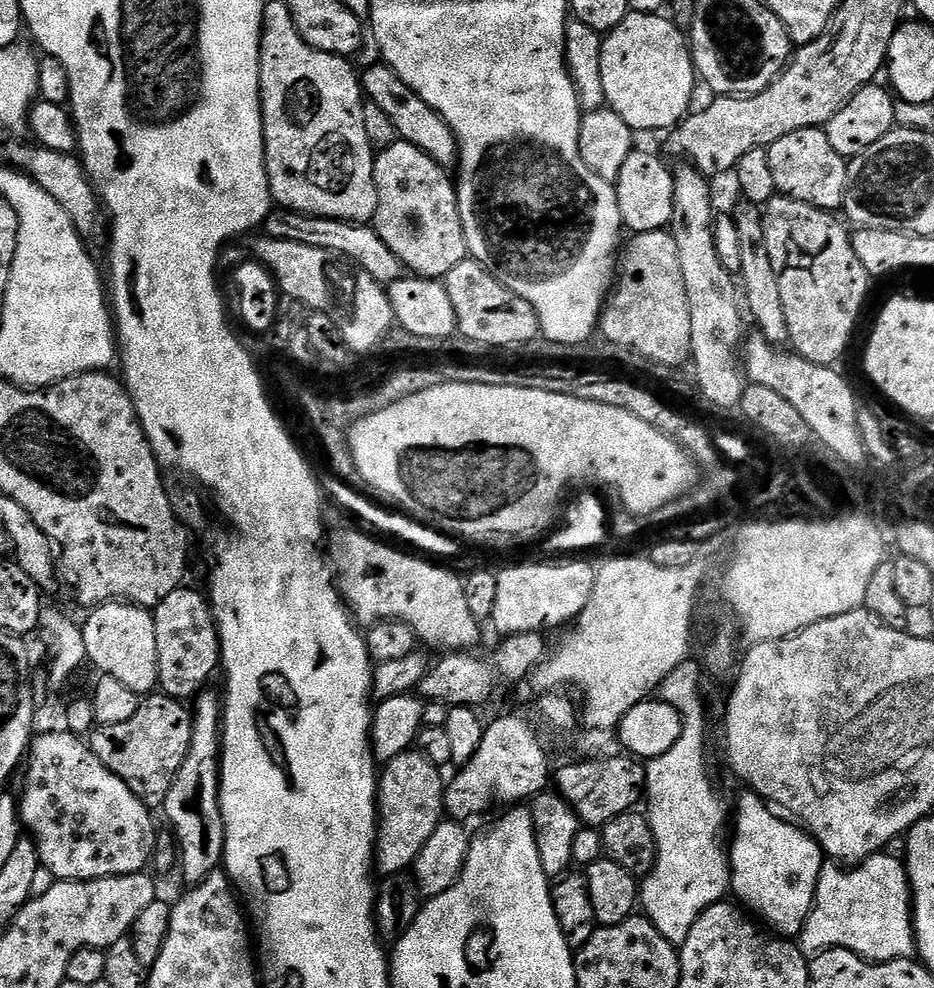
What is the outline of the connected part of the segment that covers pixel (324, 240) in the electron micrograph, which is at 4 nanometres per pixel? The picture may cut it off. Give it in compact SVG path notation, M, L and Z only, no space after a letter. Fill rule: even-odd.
M276 206L264 219L262 232L270 240L302 242L302 246L314 246L329 254L341 252L346 259L353 260L357 264L357 269L368 272L377 282L385 286L404 279L406 275L400 255L381 238L375 227L364 222L331 220L325 216L308 216L298 210Z

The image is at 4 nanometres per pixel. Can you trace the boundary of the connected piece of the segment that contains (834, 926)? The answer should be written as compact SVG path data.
M881 850L847 870L836 862L825 863L820 871L816 905L800 932L798 943L805 954L845 948L869 962L911 957L917 951L916 929L905 861L890 858Z

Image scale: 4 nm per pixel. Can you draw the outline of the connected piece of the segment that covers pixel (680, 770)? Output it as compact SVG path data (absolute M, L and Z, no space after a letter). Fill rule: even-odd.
M689 658L684 660L674 671L663 680L658 689L659 699L664 701L665 704L672 705L679 710L680 716L683 718L683 730L679 736L678 742L666 752L666 754L659 755L658 758L654 758L645 763L645 775L644 775L644 786L645 786L645 801L648 808L646 807L646 815L650 822L651 830L654 831L655 846L656 846L656 864L654 870L650 875L643 879L640 886L640 904L643 908L644 914L651 923L655 926L660 934L670 943L677 946L684 944L686 938L689 937L690 930L693 929L694 922L697 921L698 917L704 913L708 907L712 904L721 903L727 896L731 889L731 863L727 854L721 846L722 844L722 832L724 830L724 824L726 822L726 810L723 802L720 800L717 792L712 786L710 776L708 774L708 766L706 764L706 732L708 730L708 720L706 718L706 708L702 700L702 694L700 692L700 684L704 679L704 667L703 663L696 658Z

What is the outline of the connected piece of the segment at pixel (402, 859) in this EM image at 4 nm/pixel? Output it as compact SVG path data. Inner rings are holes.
M409 750L398 754L398 758L387 761L383 765L382 771L378 776L378 835L376 837L376 859L374 868L377 873L381 872L381 877L387 878L390 876L398 876L407 873L413 867L418 858L418 854L422 854L422 846L426 846L426 842L430 842L430 837L433 836L434 830L438 830L438 826L446 819L444 810L444 790L446 787L446 776L443 776L441 765L430 762L430 758L426 758L426 754L419 750Z

